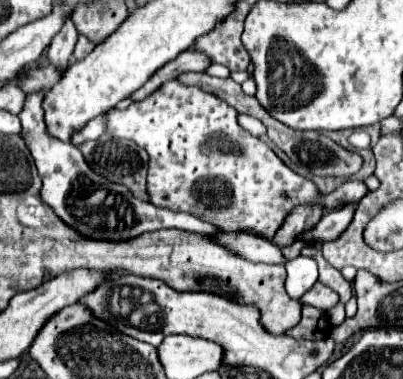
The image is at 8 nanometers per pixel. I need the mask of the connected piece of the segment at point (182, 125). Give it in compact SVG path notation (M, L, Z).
M168 81L160 89L156 89L150 97L140 103L132 103L128 109L110 109L106 111L106 133L120 139L130 139L148 153L148 193L150 201L158 207L166 207L172 211L192 213L222 231L242 231L256 229L264 239L272 239L272 235L280 229L286 215L298 203L322 203L324 207L344 207L348 203L360 201L368 187L364 181L348 179L330 195L320 195L316 185L294 173L284 161L258 137L252 137L238 125L238 113L218 99L216 95L204 93L198 87L186 87L182 83Z

